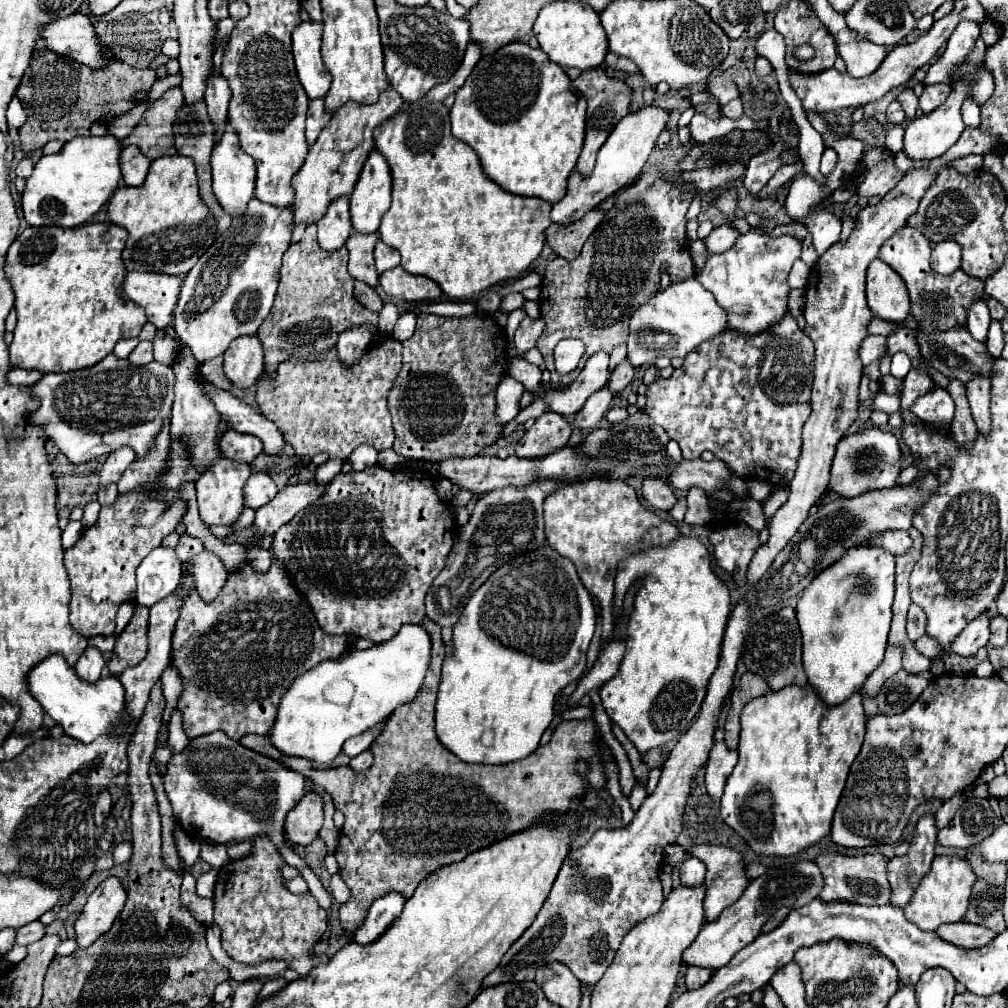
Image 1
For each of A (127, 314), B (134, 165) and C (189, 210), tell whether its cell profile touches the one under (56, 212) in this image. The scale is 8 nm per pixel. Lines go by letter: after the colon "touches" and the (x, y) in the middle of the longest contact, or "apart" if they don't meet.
A: touches (61, 227)
B: touches (119, 165)
C: touches (112, 193)

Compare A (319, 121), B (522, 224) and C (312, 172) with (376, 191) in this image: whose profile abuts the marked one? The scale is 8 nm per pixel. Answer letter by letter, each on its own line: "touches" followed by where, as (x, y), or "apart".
A: apart
B: touches (391, 184)
C: touches (361, 172)

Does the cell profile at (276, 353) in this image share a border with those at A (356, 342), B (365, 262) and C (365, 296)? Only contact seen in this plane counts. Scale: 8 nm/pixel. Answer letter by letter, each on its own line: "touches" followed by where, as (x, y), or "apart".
A: touches (351, 326)
B: touches (347, 264)
C: touches (359, 302)

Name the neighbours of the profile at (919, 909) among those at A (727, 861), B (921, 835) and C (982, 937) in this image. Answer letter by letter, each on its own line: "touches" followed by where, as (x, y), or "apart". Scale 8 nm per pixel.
A: apart
B: touches (920, 881)
C: touches (948, 924)

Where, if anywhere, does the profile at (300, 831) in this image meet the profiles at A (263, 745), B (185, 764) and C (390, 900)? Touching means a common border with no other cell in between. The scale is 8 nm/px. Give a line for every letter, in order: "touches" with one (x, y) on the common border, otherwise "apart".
A: apart
B: touches (285, 819)
C: apart

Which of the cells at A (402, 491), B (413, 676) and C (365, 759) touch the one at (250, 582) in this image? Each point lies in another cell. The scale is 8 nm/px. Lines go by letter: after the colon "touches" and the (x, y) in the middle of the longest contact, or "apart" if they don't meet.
A: touches (306, 599)
B: touches (293, 680)
C: apart

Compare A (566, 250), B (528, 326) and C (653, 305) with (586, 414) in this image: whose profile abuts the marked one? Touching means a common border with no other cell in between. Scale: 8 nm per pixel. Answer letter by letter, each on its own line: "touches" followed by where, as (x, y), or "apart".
A: apart
B: apart
C: apart

